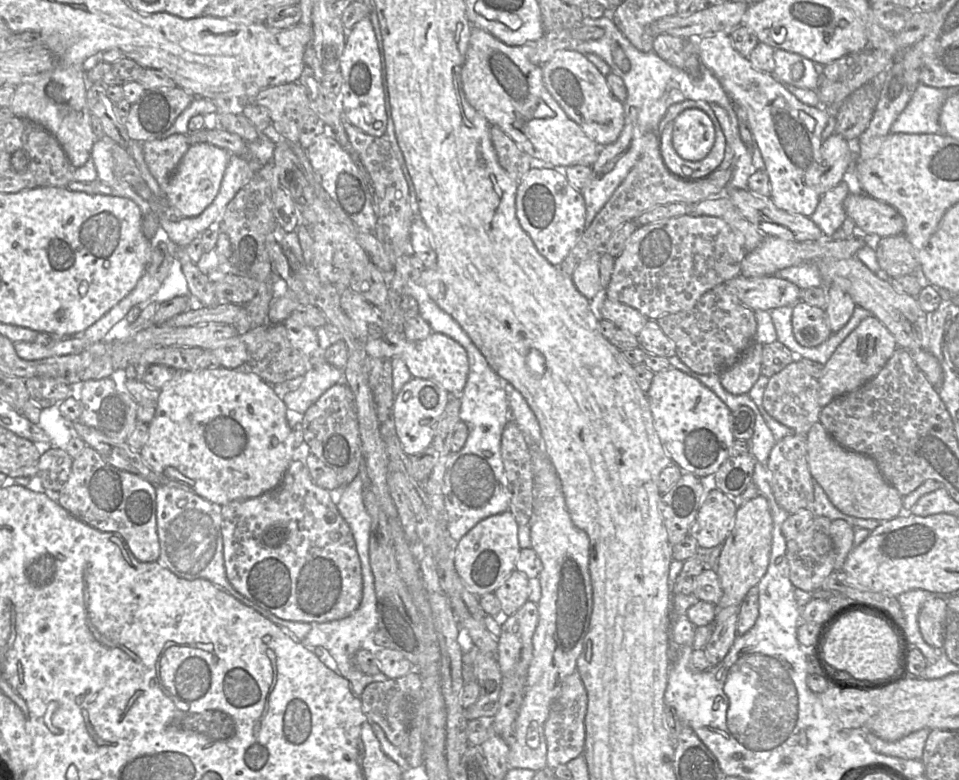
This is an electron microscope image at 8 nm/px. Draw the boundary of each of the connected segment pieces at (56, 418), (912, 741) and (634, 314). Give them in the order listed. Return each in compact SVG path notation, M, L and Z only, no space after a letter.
M59 404L41 409L40 419L37 425L43 429L50 438L49 442L33 442L41 455L50 448L65 450L68 442L72 438L78 437L74 428L74 422L62 416L59 410Z
M923 728L896 741L886 741L870 731L865 731L865 739L878 753L904 759L921 760L926 740L931 729Z
M605 299L601 310L602 318L632 335L638 336L649 319L638 310L625 304Z

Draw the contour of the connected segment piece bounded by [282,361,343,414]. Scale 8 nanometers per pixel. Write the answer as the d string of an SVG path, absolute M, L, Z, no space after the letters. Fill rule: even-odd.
M323 361L320 364L312 365L303 377L304 380L299 388L286 393L282 399L289 410L297 411L302 414L304 414L330 387L336 383L343 382L343 370L339 370L326 361Z

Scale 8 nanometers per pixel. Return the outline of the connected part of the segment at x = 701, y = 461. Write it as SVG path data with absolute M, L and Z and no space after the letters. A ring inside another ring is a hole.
M673 367L654 373L646 394L654 428L673 462L698 478L714 475L735 441L728 406L700 381Z

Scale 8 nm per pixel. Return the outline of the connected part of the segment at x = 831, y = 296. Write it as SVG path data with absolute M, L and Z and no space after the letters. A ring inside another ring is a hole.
M836 284L828 285L826 291L825 312L832 333L836 333L850 320L856 304L849 293Z

